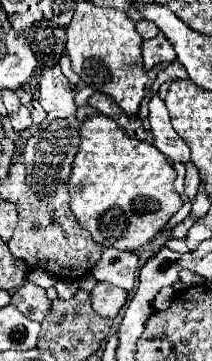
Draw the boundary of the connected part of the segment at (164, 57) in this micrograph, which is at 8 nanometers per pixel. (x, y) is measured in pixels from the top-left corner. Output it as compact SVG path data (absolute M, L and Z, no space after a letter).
M163 34L143 42L143 66L145 66L147 72L157 64L175 62L175 58L177 58L175 50L171 48L171 44L165 40Z

